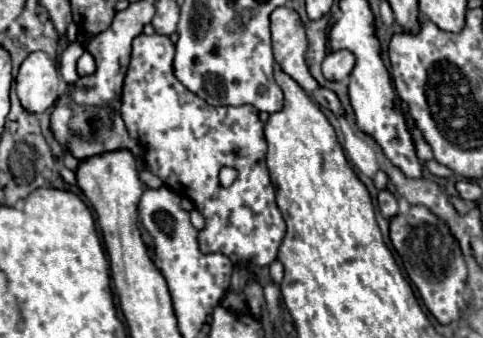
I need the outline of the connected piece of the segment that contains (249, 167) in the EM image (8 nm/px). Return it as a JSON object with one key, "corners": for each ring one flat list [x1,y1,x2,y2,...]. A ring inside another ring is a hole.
{"corners":[[137,35,131,45,131,63,125,73,123,93,121,93,121,117,129,135,139,141,143,149,143,163,153,175,163,181,175,193,189,197,195,209,205,217,205,227,199,231,199,247,203,253,223,253,233,263,249,261,259,267,269,265,277,259,279,245,285,235,285,221,275,203,275,189,269,179,265,165,267,143,263,135,263,121,253,105,241,107,211,107,195,93,185,89,173,75,173,55,175,45,167,35],[219,169,237,169,237,179,227,189,219,185]]}

